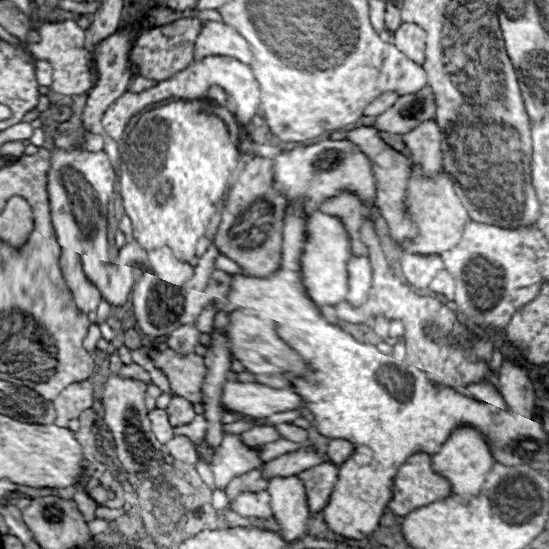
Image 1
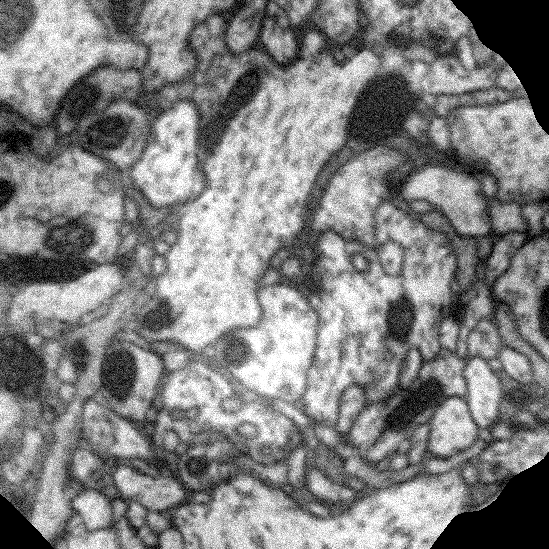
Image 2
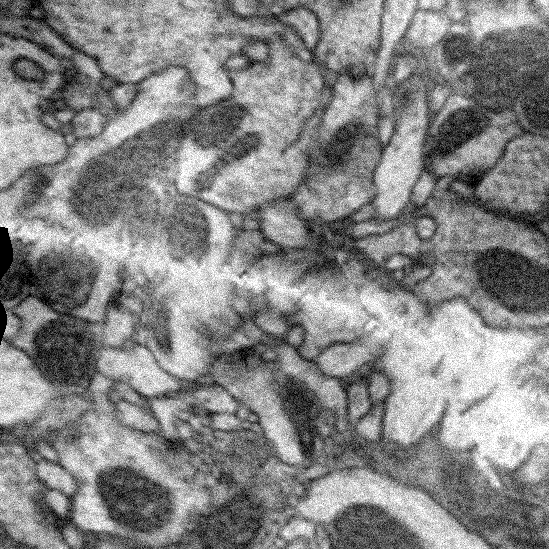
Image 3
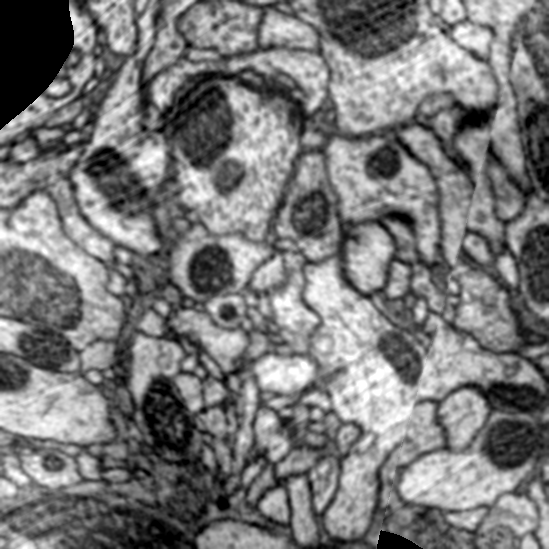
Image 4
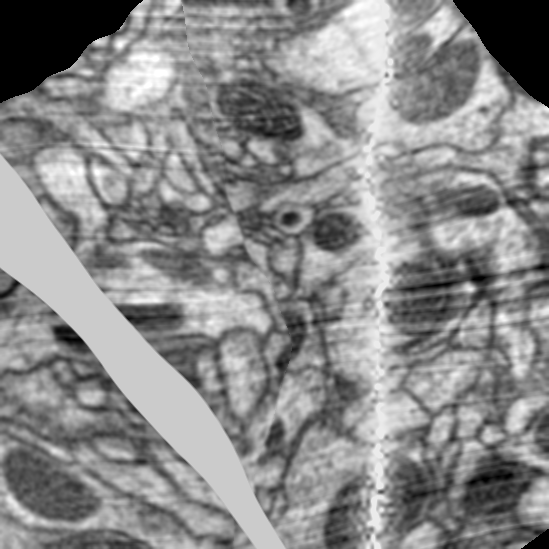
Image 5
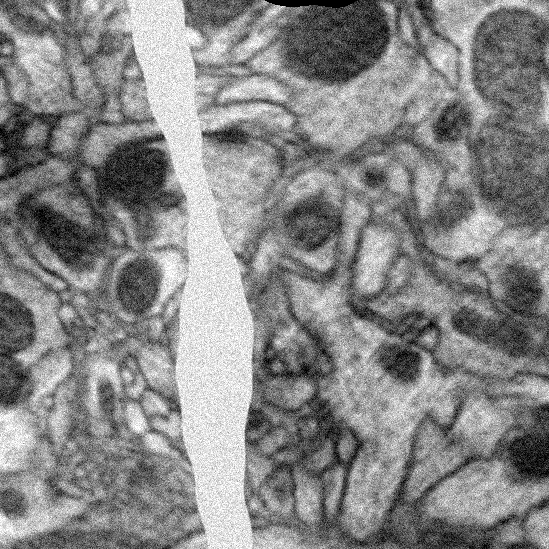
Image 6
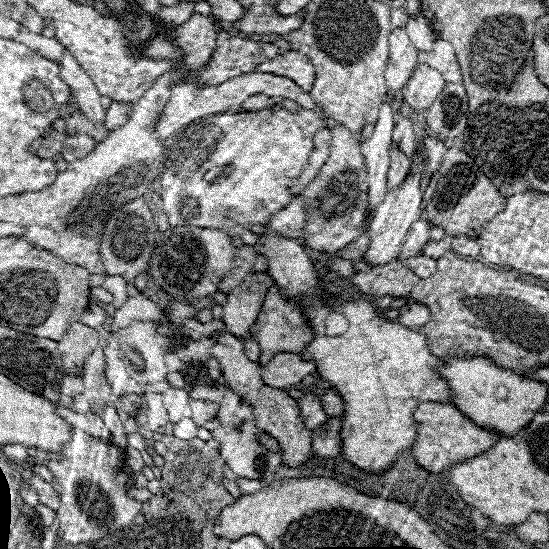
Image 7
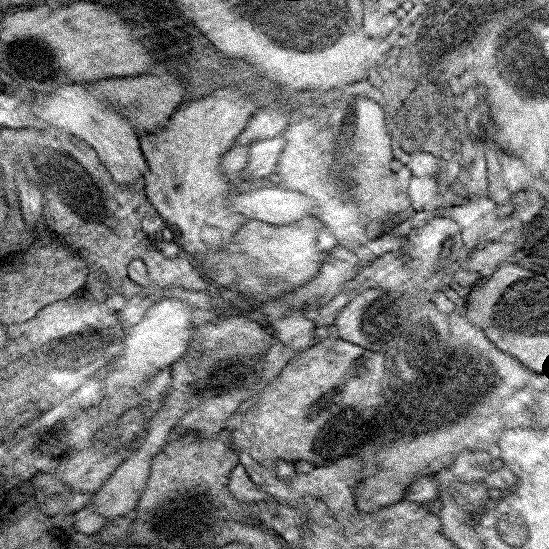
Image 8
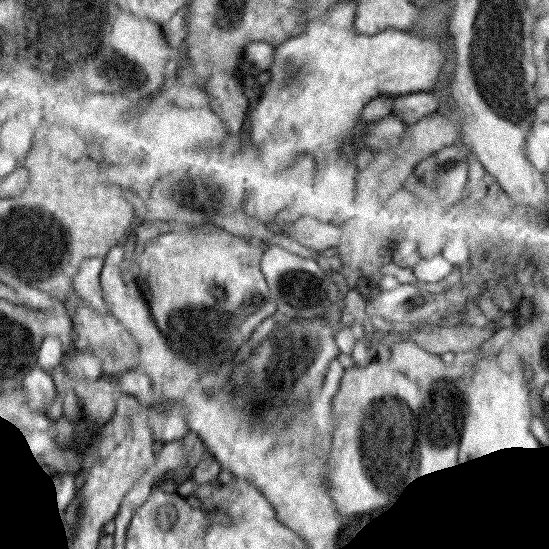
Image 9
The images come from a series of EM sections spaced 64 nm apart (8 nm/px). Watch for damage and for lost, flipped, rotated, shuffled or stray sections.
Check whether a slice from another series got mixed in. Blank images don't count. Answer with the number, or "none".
2

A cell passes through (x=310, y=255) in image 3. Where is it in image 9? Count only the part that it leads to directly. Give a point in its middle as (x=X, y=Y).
(x=312, y=234)

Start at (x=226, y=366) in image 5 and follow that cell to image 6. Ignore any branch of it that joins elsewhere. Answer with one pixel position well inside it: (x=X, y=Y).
(x=379, y=248)

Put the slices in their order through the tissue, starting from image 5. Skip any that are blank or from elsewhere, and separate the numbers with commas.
5, 4, 1, 6, 9, 7, 8, 3

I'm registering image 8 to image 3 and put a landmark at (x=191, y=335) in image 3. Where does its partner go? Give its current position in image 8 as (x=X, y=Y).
(x=416, y=253)

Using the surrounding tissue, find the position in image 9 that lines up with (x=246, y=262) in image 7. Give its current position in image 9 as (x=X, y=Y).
(x=276, y=237)

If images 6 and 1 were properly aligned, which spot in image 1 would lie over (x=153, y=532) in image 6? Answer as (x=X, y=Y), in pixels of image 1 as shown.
(x=168, y=537)

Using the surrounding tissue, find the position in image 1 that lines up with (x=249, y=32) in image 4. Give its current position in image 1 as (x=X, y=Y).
(x=187, y=48)

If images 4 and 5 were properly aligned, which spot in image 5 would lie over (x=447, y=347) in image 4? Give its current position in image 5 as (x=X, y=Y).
(x=34, y=340)

